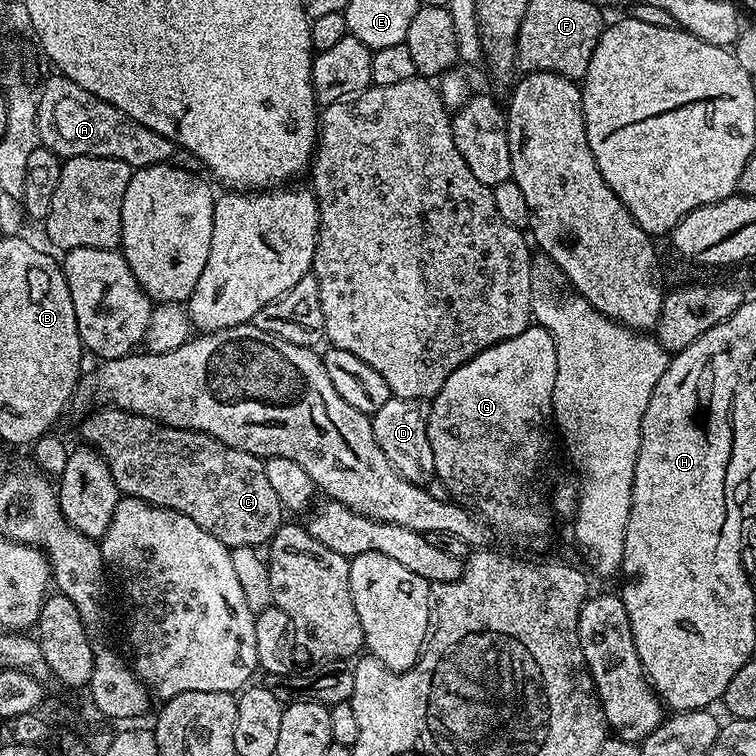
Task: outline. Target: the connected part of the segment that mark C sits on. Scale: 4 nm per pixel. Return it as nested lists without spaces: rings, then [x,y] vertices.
[[[100,406],[85,416],[88,417],[80,424],[80,436],[84,439],[81,441],[100,453],[124,496],[133,496],[147,504],[169,508],[186,514],[186,518],[194,518],[206,534],[214,534],[214,538],[230,550],[267,545],[281,524],[285,523],[286,509],[278,494],[274,494],[270,478],[266,478],[265,461],[261,457],[246,454],[246,450],[234,450],[234,446],[226,446],[226,442],[210,438],[210,434],[175,428],[121,408]]]

